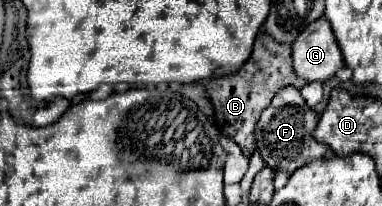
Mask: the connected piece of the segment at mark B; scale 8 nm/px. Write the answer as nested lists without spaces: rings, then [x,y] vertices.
[[[259,33],[265,39],[257,39],[255,47],[259,47],[259,59],[245,65],[241,71],[233,75],[225,75],[219,79],[209,79],[205,81],[207,93],[211,97],[213,109],[215,109],[215,125],[223,135],[229,135],[243,151],[243,155],[251,155],[255,151],[255,141],[253,141],[253,129],[255,121],[259,119],[259,113],[271,103],[275,93],[285,87],[285,85],[295,85],[303,87],[305,81],[299,79],[293,71],[291,65],[291,49],[287,43],[277,43],[273,41],[267,33]]]

